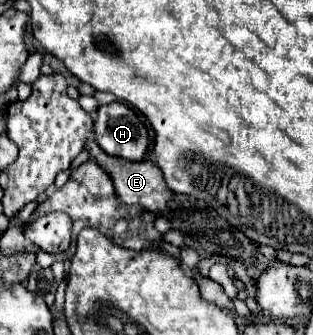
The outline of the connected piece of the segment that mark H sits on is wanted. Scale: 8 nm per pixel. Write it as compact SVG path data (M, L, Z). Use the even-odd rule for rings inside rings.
M121 101L99 105L93 129L95 141L107 155L141 161L147 153L149 135L141 117Z

